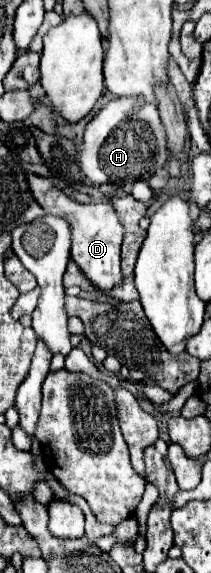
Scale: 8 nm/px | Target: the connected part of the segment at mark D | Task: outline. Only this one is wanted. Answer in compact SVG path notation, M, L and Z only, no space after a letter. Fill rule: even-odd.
M28 176L28 184L32 190L32 196L48 214L64 216L70 222L72 260L82 270L82 274L88 278L88 282L94 284L94 288L100 292L110 292L112 288L122 284L120 244L124 236L124 226L120 224L120 218L116 216L116 210L112 208L112 204L102 204L102 202L100 204L78 204L70 200L62 190L58 190L50 178Z

